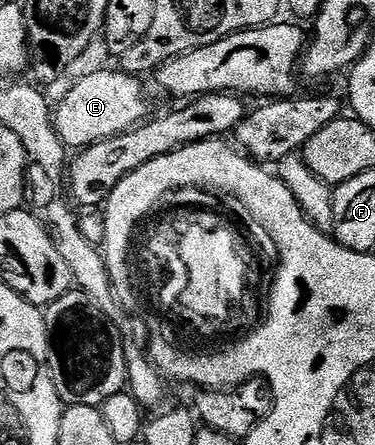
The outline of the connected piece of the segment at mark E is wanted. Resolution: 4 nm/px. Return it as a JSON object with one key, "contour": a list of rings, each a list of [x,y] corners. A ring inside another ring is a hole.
{"contour":[[[114,67],[79,78],[68,91],[68,95],[57,102],[52,113],[54,130],[60,135],[67,150],[81,151],[88,145],[95,145],[97,141],[127,133],[129,129],[134,129],[147,120],[151,112],[150,105],[146,102],[142,85],[138,81],[141,80],[137,76],[121,72]]]}

